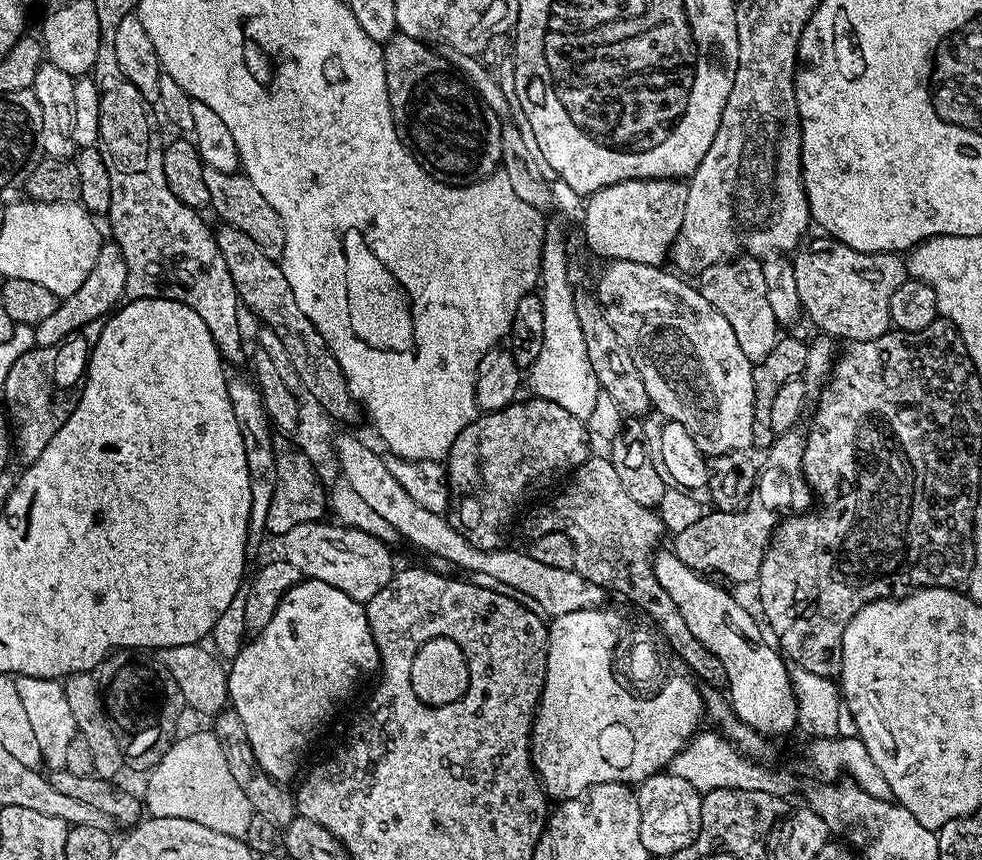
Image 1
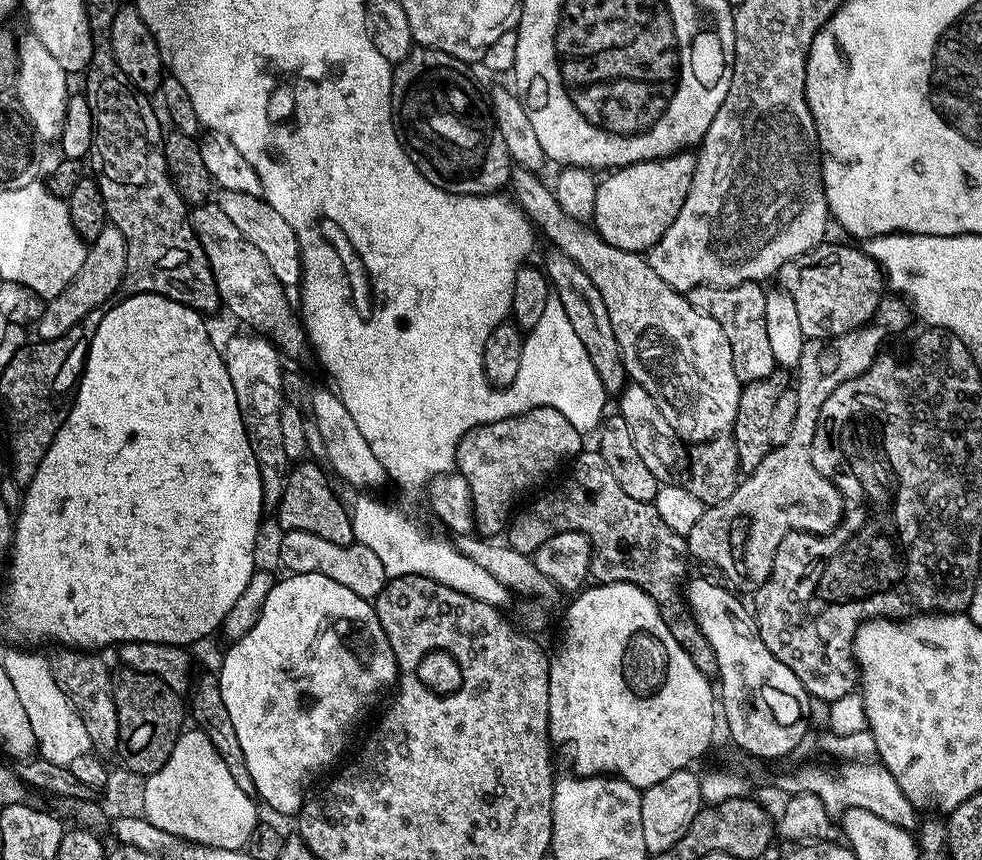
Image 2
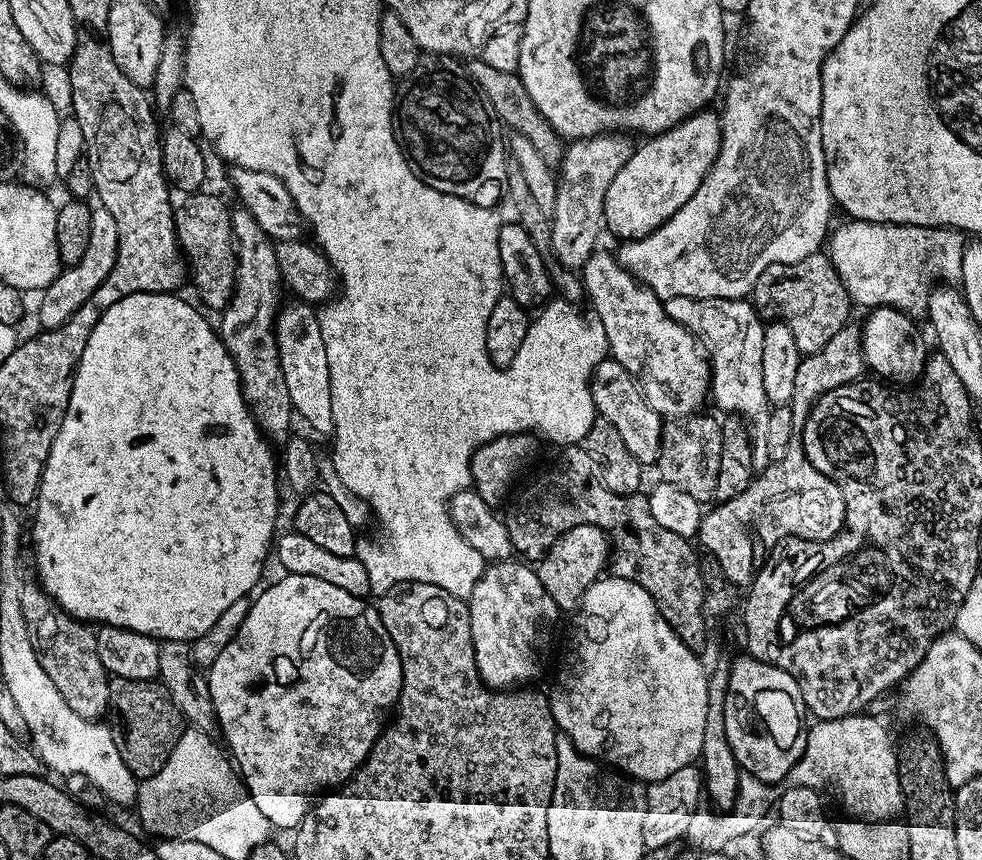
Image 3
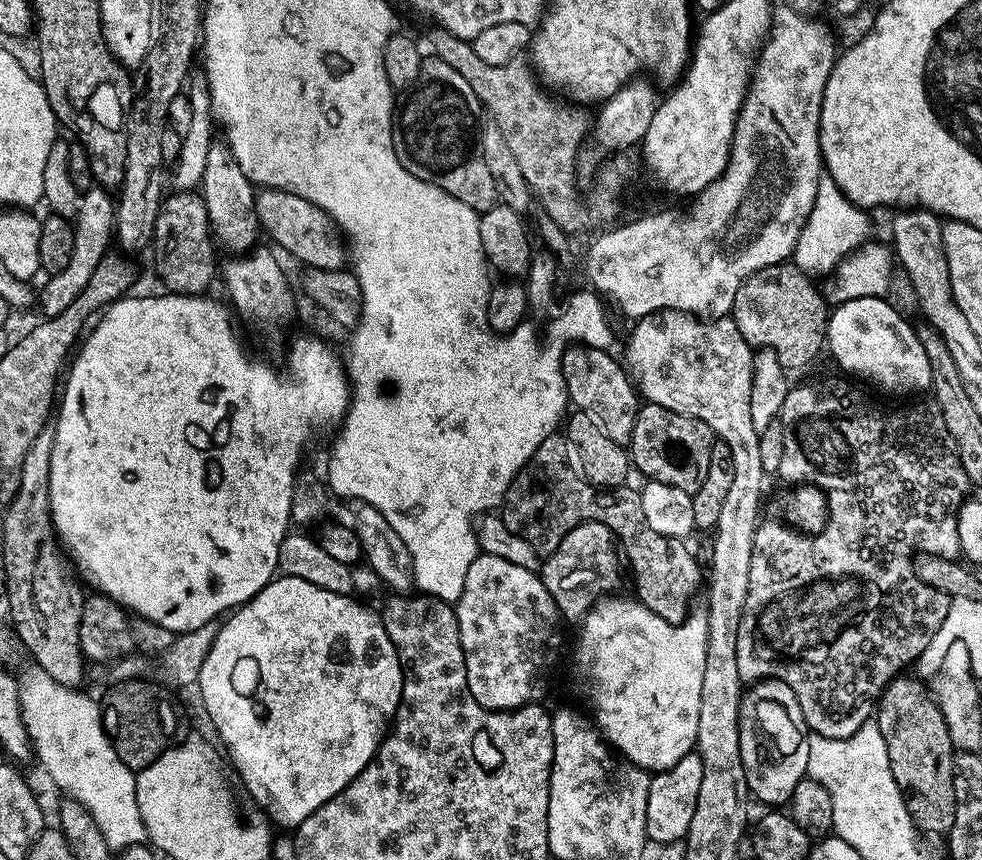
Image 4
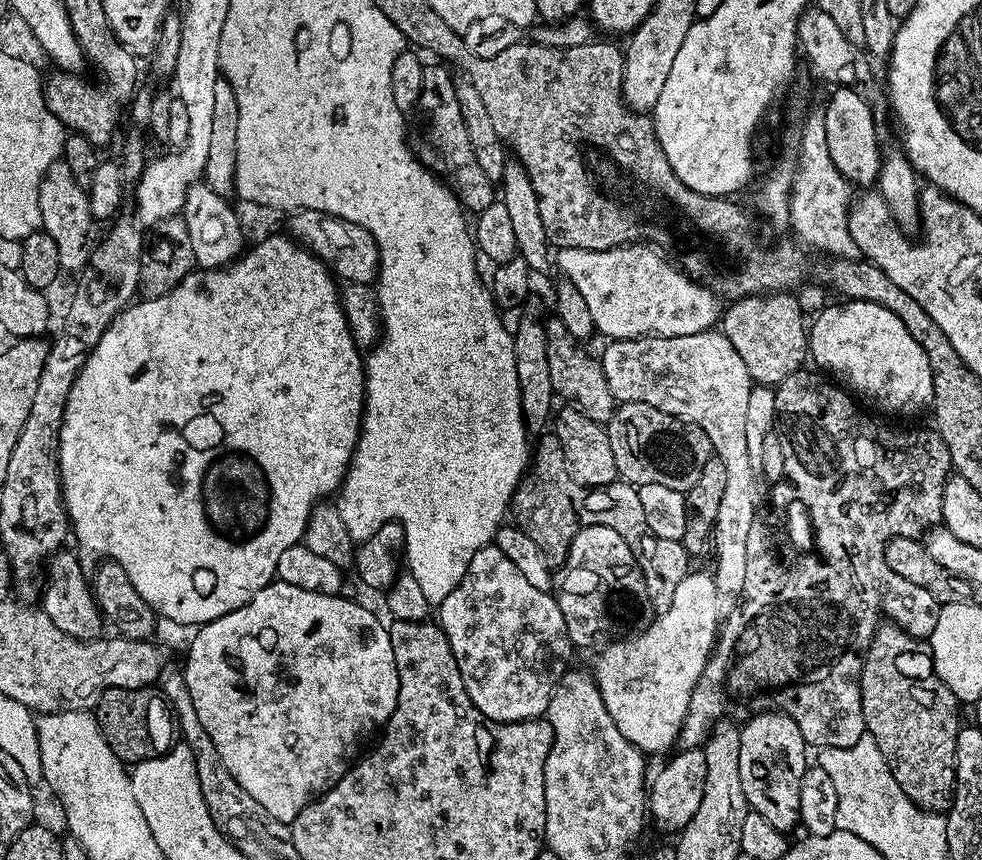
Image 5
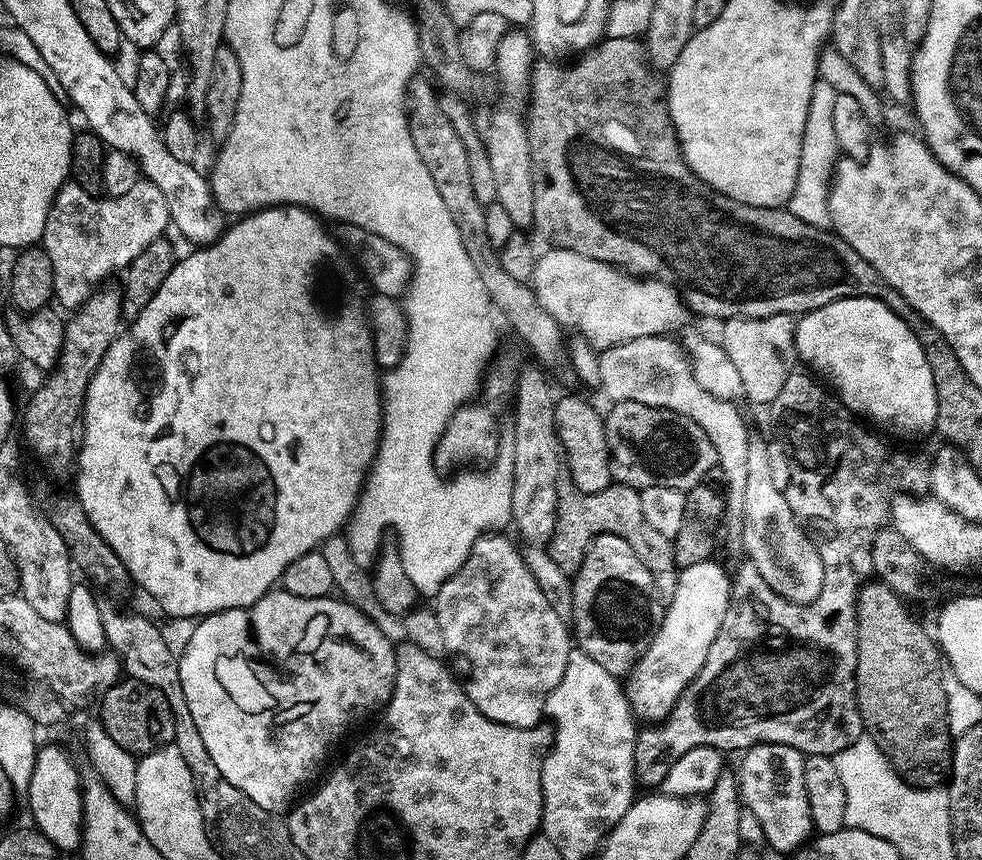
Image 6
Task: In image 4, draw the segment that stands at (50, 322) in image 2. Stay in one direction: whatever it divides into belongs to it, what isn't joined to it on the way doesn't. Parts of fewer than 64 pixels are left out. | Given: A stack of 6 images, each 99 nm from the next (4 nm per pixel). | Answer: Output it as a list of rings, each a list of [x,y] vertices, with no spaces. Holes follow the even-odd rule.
[[[93,186],[86,190],[79,197],[76,205],[76,215],[74,217],[74,254],[70,254],[70,262],[66,262],[66,270],[53,272],[47,277],[44,289],[38,292],[38,304],[44,311],[45,317],[57,316],[66,310],[86,290],[90,282],[90,274],[98,270],[98,262],[102,262],[104,257],[109,255],[114,244],[114,233],[116,231],[116,200],[113,193],[107,188]]]

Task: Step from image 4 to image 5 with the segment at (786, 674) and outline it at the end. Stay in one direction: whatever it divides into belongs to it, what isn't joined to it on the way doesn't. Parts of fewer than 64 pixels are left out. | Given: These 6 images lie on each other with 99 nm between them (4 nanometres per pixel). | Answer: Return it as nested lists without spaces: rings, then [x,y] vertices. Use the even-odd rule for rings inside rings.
[[[801,370],[790,374],[781,384],[775,385],[776,424],[780,439],[784,441],[784,453],[786,454],[784,476],[775,485],[776,492],[780,495],[776,500],[776,512],[778,515],[784,516],[784,528],[796,539],[797,546],[808,549],[797,558],[796,564],[790,565],[789,568],[783,568],[779,558],[767,548],[767,530],[760,528],[761,526],[753,526],[750,530],[750,538],[746,538],[746,586],[742,586],[740,601],[731,612],[727,613],[726,619],[720,626],[712,655],[709,656],[708,665],[704,668],[704,675],[698,678],[692,691],[690,706],[686,718],[682,722],[678,741],[681,749],[701,747],[708,735],[712,733],[712,727],[716,725],[716,722],[725,719],[729,715],[728,711],[739,700],[746,707],[753,708],[751,711],[756,714],[765,710],[779,710],[783,715],[789,716],[798,726],[798,730],[802,730],[802,738],[809,749],[854,746],[854,742],[858,742],[858,738],[866,735],[862,702],[860,701],[860,675],[868,644],[881,623],[880,615],[885,612],[891,623],[900,627],[906,634],[917,638],[931,637],[934,626],[938,622],[941,605],[936,603],[930,593],[922,590],[922,586],[914,586],[914,582],[906,582],[906,578],[902,578],[898,574],[894,574],[894,570],[890,570],[884,557],[884,547],[896,536],[923,537],[925,533],[941,523],[942,494],[949,476],[953,475],[954,472],[950,450],[946,450],[946,442],[942,442],[940,435],[931,427],[891,428],[888,424],[879,424],[874,417],[860,412],[859,406],[861,407],[861,405],[843,387],[837,386],[831,379],[821,375],[819,371],[816,371],[817,373],[808,371]]]

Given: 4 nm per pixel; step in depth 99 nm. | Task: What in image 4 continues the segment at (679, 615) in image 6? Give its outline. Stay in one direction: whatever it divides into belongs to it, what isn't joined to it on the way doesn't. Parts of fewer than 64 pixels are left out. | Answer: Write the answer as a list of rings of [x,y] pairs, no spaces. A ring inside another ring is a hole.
[[[612,594],[598,601],[584,615],[579,628],[580,637],[576,640],[576,684],[580,687],[580,692],[584,695],[584,700],[588,703],[589,710],[592,711],[593,721],[591,720],[591,723],[595,725],[600,735],[608,741],[609,745],[623,759],[629,760],[631,764],[637,764],[637,766],[643,768],[649,774],[665,772],[670,770],[670,766],[675,766],[678,762],[682,762],[682,758],[686,758],[686,754],[690,754],[695,749],[696,739],[698,738],[698,709],[700,703],[702,703],[702,678],[706,674],[706,646],[708,645],[707,611],[693,611],[680,625],[671,625],[664,618],[658,618],[658,614],[654,614],[636,598],[623,600],[620,594]]]

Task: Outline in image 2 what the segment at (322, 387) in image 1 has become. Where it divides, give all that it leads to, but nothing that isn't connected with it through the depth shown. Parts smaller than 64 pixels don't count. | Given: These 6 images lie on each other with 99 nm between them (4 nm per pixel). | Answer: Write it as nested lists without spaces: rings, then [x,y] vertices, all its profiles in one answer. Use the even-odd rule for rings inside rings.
[[[207,202],[197,204],[191,209],[190,223],[202,250],[206,250],[206,258],[210,262],[210,270],[214,274],[216,292],[220,295],[221,305],[229,308],[240,320],[253,324],[253,329],[267,335],[268,339],[280,349],[285,357],[296,360],[310,345],[297,309],[287,300],[286,290],[274,278],[274,270],[270,270],[270,262],[230,222],[229,216],[221,210],[219,203]]]

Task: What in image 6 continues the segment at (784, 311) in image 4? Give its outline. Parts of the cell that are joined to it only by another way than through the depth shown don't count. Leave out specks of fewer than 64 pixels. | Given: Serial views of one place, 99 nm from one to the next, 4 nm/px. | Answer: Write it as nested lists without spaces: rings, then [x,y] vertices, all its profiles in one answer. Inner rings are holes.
[[[774,314],[766,318],[742,318],[735,316],[723,321],[724,328],[718,335],[724,352],[734,362],[738,378],[742,378],[742,396],[752,404],[771,406],[782,390],[782,382],[794,371],[796,355],[796,320],[786,314]]]

